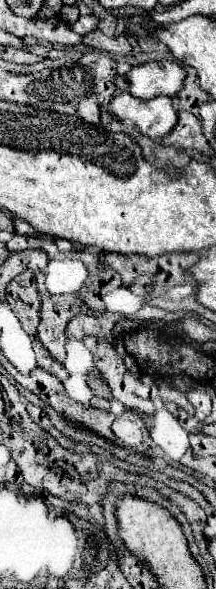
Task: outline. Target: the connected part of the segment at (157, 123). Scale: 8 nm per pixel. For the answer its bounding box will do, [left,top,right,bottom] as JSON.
[111,91,177,139]

